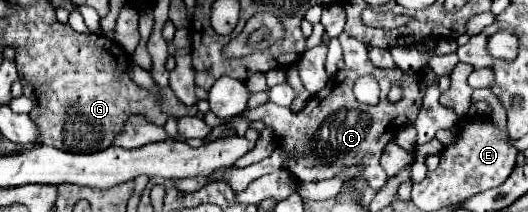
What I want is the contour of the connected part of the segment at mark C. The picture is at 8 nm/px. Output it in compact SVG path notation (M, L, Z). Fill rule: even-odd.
M342 32L338 40L344 50L346 66L340 72L336 72L328 80L326 88L322 88L320 94L314 94L300 112L292 112L290 108L282 108L282 106L276 106L274 102L266 102L256 110L244 112L244 116L248 116L250 120L262 120L264 124L272 126L276 134L282 136L276 144L294 154L294 158L288 160L288 172L294 174L298 182L318 182L318 180L336 176L348 166L362 164L364 166L362 178L372 188L378 190L388 180L386 172L380 166L380 154L398 128L402 128L406 123L415 122L422 106L428 80L424 78L422 72L402 72L400 68L394 68L394 70L374 68L372 62L368 60L368 48L364 42L352 38L346 32ZM366 74L374 74L376 80L380 82L382 94L380 94L378 106L366 106L354 98L354 92L352 92L354 80ZM392 82L398 82L404 92L402 100L396 104L388 102L386 98Z

